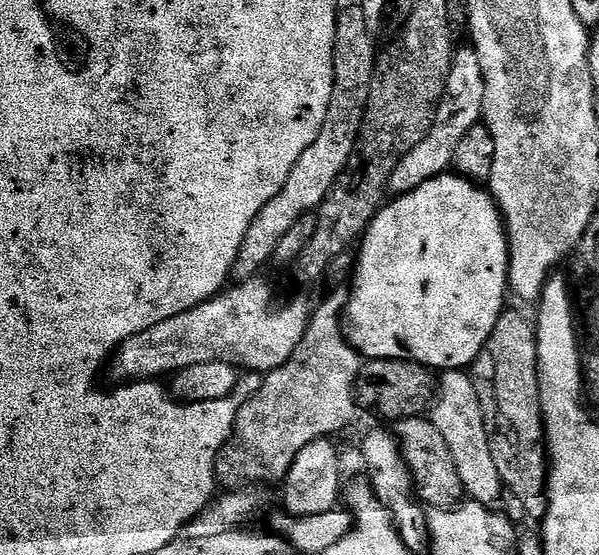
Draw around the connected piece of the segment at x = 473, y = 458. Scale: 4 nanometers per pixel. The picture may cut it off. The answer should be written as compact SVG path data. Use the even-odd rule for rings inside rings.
M448 370L439 377L430 419L434 426L438 426L450 455L454 457L454 466L458 466L458 478L462 478L465 493L479 504L495 505L500 492L502 496L500 475L498 466L494 466L494 457L490 455L490 438L482 418L482 402L478 402L478 390L474 390L474 382L467 371Z

